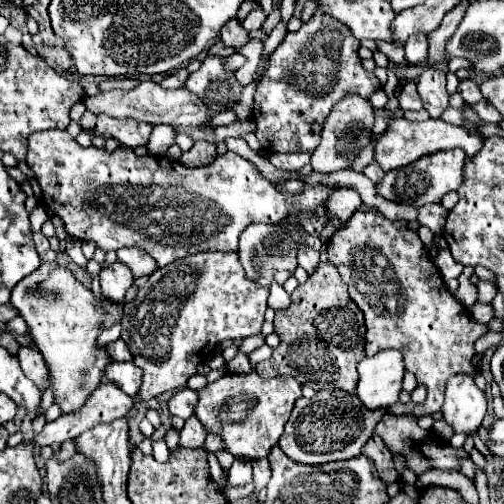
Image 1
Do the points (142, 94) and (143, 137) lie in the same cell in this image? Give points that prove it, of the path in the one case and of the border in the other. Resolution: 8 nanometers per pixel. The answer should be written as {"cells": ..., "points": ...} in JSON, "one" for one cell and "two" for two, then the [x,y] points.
{"cells":"two","points":[[97,114],[106,113],[107,115],[109,115],[109,117],[114,117],[117,119],[131,118],[137,121],[152,123],[154,126]]}

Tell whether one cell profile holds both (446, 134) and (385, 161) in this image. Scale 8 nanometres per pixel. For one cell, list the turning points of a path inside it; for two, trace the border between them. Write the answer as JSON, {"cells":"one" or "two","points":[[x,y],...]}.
{"cells":"one","points":[[415,150]]}

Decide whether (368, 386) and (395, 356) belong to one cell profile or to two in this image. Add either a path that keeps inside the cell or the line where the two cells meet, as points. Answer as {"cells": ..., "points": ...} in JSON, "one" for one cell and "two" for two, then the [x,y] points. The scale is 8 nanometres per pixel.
{"cells":"one","points":[[381,370]]}

